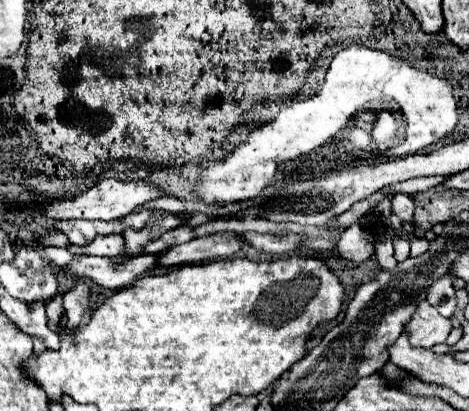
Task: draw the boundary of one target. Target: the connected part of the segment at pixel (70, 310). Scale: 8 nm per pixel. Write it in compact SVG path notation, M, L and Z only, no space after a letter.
M78 282L78 286L68 292L68 296L64 298L64 310L68 316L64 330L78 328L78 324L82 322L82 316L88 312L88 300L90 300L90 290L86 282Z

